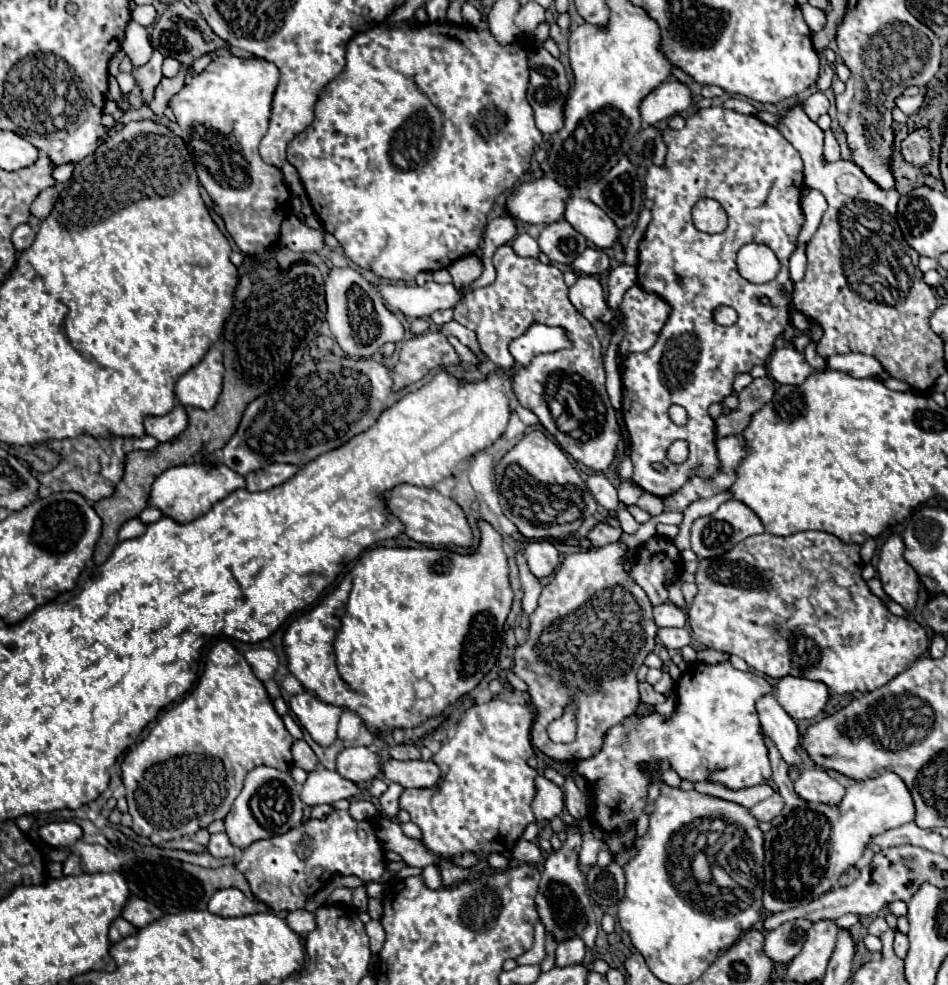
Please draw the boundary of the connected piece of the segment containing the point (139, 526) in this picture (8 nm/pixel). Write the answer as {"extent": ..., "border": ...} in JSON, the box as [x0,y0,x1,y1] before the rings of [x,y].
{"extent":[118,518,146,540],"border":[[[134,518],[134,520],[128,520],[122,528],[120,528],[120,534],[118,534],[118,540],[130,540],[130,538],[138,538],[138,536],[142,536],[142,532],[146,530],[146,526],[138,520],[138,518]]]}

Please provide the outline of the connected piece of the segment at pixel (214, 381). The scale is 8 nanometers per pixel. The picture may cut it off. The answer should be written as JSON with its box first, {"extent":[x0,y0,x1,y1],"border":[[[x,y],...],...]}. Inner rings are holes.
{"extent":[174,346,222,410],"border":[[[212,346],[208,354],[202,358],[202,362],[186,374],[182,374],[176,382],[174,392],[178,402],[182,406],[210,410],[222,392],[222,374],[222,352]]]}

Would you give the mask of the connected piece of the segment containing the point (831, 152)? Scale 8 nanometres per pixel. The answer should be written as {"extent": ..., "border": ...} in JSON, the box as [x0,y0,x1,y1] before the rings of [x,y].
{"extent":[823,130,840,162],"border":[[[830,130],[824,131],[823,156],[828,162],[840,160],[840,146]]]}

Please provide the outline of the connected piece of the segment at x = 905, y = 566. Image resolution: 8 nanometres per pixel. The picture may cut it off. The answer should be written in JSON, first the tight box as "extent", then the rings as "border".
{"extent":[878,534,920,610],"border":[[[890,534],[880,548],[880,562],[878,562],[878,576],[882,580],[884,592],[904,606],[906,610],[914,610],[918,592],[920,592],[920,578],[916,570],[904,560],[904,540],[898,534]]]}

